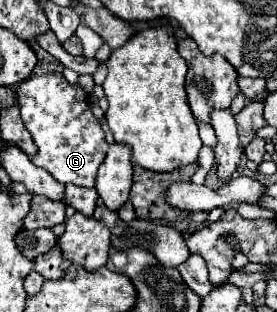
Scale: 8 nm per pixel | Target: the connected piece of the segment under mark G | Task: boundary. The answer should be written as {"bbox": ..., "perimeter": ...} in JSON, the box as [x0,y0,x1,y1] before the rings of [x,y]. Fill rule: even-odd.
{"bbox":[16,74,108,188],"perimeter":[[[48,74],[22,82],[16,90],[16,98],[26,130],[32,134],[38,148],[38,152],[30,156],[30,162],[44,168],[60,184],[94,188],[96,172],[106,158],[108,144],[100,122],[90,112],[86,92],[78,84],[66,82],[62,74]]]}

